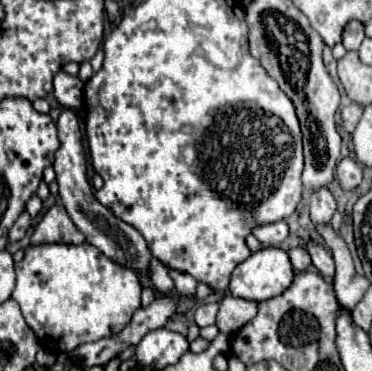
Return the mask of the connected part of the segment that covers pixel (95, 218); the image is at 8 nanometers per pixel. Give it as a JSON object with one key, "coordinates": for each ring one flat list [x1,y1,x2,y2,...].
{"coordinates":[[62,110,56,126,58,126,58,136,60,136,62,146,58,148,58,154,54,158,54,170,56,170,56,180,60,184,60,200,66,208,66,212,70,214,72,222,78,226,78,230,82,230,86,240,92,246,100,248,108,258,112,258,118,264,130,266,132,270,136,270,140,274,146,272,152,254,150,254,150,248,148,248,146,240,142,238,142,234,138,230,134,230,130,224,116,218,106,206,102,206,94,198,94,192,92,192,92,186,87,176,86,158,84,158,84,150,82,150,78,114,74,110]]}

